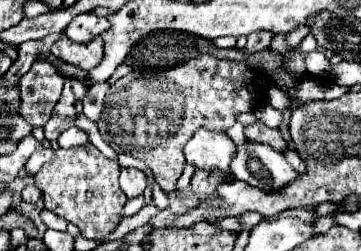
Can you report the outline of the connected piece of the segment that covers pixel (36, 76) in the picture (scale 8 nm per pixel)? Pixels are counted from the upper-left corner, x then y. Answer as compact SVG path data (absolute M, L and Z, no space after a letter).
M35 60L31 70L19 80L19 114L31 126L43 126L61 96L65 78L45 60Z

